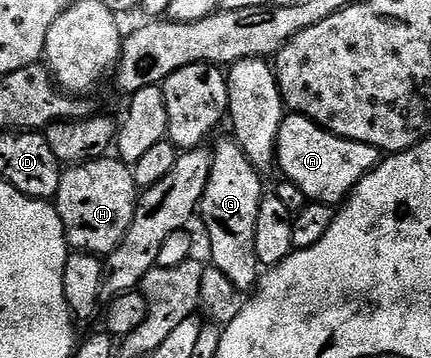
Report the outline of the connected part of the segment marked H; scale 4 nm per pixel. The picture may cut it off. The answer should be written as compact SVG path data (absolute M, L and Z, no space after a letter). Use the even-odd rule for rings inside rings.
M117 158L90 160L87 164L67 167L60 178L56 207L64 222L66 240L71 249L109 257L120 242L124 242L128 226L132 226L139 195L133 171Z

